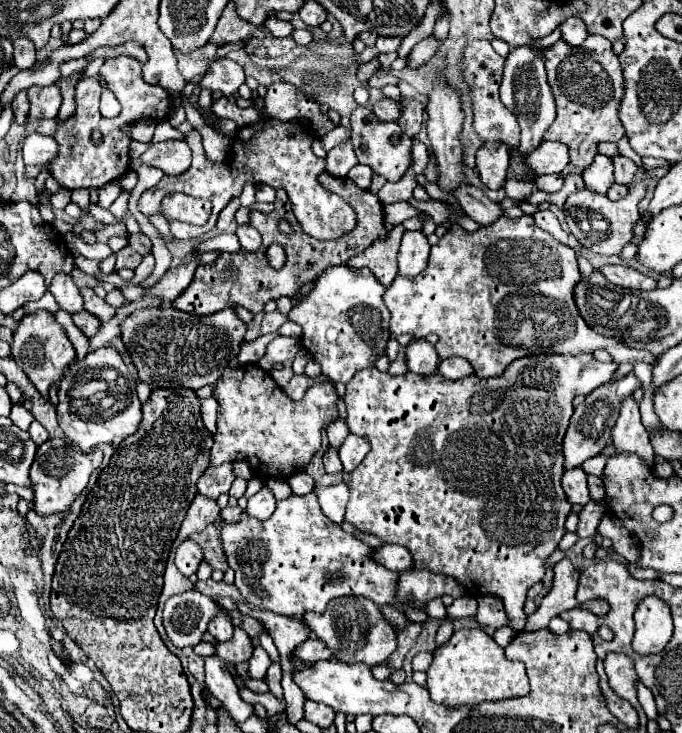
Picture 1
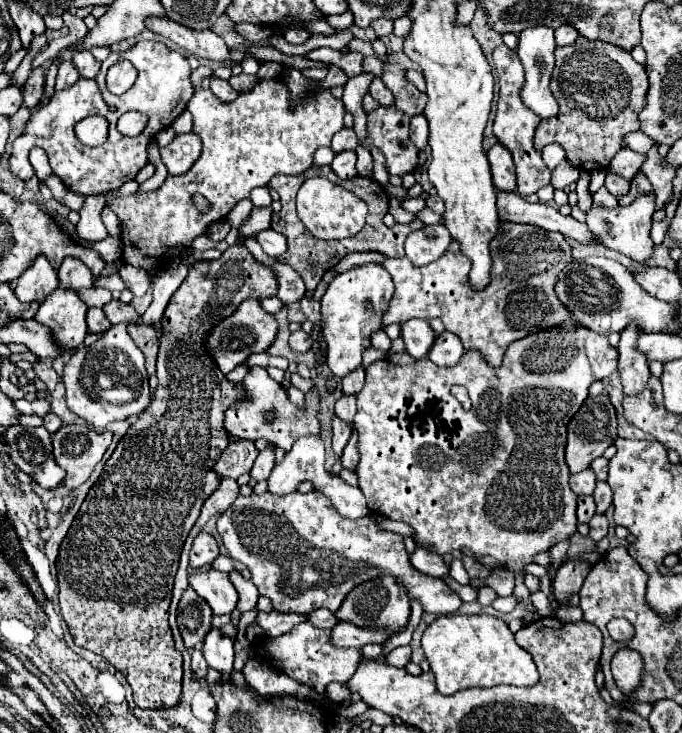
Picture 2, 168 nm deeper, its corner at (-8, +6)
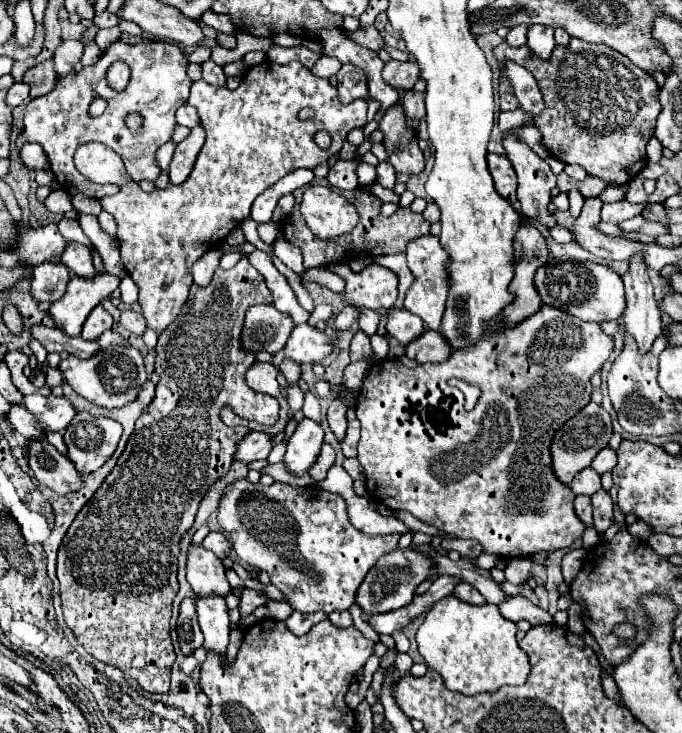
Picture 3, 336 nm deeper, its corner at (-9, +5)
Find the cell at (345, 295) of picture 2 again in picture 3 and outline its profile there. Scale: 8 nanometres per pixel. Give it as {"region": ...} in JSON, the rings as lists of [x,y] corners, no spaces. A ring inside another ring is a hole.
{"region":[[[336,264],[328,268],[344,278],[346,304],[370,310],[390,310],[394,306],[398,298],[398,278],[390,268],[370,264],[358,274],[352,272],[348,264]]]}

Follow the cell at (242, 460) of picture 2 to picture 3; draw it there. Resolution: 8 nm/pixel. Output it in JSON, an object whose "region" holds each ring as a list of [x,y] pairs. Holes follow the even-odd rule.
{"region":[[[248,432],[236,446],[236,454],[234,460],[238,462],[254,462],[254,460],[266,460],[268,454],[272,450],[270,444],[270,436],[266,436],[264,432]]]}

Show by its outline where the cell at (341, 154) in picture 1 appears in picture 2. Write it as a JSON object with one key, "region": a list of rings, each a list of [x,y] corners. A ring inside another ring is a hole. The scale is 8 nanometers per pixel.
{"region":[[[343,151],[339,155],[335,155],[335,159],[331,161],[331,169],[339,179],[351,179],[357,177],[357,169],[355,169],[355,151]]]}

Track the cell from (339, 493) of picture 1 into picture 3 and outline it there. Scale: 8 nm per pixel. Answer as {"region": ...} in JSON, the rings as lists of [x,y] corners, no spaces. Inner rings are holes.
{"region":[[[302,418],[296,426],[296,432],[292,434],[288,448],[286,448],[286,456],[284,456],[284,466],[286,472],[300,478],[304,476],[316,462],[316,458],[320,456],[324,444],[324,430],[322,426],[312,420],[312,418]]]}

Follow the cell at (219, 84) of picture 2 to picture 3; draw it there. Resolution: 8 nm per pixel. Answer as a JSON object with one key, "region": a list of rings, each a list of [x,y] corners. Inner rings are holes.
{"region":[[[212,60],[202,64],[202,78],[212,86],[226,86],[226,74],[222,66],[216,66]]]}

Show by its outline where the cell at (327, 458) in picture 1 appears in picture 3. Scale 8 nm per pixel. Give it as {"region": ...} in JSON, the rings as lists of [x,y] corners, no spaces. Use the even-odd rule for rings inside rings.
{"region":[[[338,398],[332,400],[332,404],[328,408],[328,424],[330,424],[330,430],[334,432],[336,440],[342,442],[344,434],[346,434],[346,408],[342,406],[342,402]]]}

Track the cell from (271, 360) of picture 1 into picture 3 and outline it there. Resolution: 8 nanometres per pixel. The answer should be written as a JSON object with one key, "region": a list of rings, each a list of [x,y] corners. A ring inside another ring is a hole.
{"region":[[[300,324],[292,330],[284,350],[277,352],[271,362],[277,368],[284,358],[294,360],[298,364],[304,364],[304,362],[314,364],[314,362],[320,362],[324,356],[328,356],[332,352],[332,346],[334,346],[332,336],[308,324]]]}

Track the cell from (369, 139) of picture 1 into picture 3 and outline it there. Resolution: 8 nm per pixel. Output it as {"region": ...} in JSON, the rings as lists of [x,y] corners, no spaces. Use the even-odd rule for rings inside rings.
{"region":[[[394,104],[386,110],[378,130],[384,134],[384,148],[388,152],[388,162],[396,172],[420,174],[426,166],[422,150],[418,148],[416,132],[406,124],[406,114],[402,104]]]}

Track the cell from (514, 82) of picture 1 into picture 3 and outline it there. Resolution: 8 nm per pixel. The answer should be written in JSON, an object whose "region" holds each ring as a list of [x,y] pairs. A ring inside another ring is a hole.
{"region":[[[532,26],[526,34],[526,46],[542,60],[548,60],[554,50],[554,30],[548,26]]]}

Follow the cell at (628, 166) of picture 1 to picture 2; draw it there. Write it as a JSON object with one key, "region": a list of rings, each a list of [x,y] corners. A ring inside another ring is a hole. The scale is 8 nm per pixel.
{"region":[[[637,173],[635,179],[631,181],[631,186],[627,196],[619,199],[619,205],[630,205],[639,195],[647,195],[647,193],[653,193],[653,187],[649,183],[649,179],[643,175],[643,173]]]}

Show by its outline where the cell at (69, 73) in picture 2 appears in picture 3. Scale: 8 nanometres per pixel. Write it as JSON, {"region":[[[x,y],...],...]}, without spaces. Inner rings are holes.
{"region":[[[66,40],[58,46],[54,54],[54,64],[56,64],[56,74],[66,76],[74,70],[74,66],[80,62],[82,56],[82,44],[78,40]]]}

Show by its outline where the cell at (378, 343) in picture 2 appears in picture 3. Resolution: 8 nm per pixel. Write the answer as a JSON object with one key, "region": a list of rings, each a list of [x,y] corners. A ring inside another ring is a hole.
{"region":[[[360,308],[360,312],[362,312],[362,316],[360,316],[360,328],[368,334],[368,336],[374,336],[376,334],[376,330],[378,330],[378,322],[380,322],[380,314],[378,312],[374,312],[374,310],[364,310],[364,308]]]}

